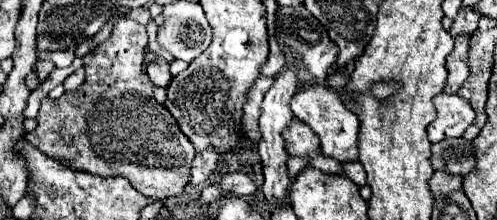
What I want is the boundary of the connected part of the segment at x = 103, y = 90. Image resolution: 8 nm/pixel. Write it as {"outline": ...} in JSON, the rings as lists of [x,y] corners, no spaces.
{"outline":[[[120,20],[110,38],[104,40],[94,52],[82,58],[86,80],[72,92],[62,94],[56,100],[42,98],[42,108],[36,116],[36,130],[26,134],[26,140],[42,150],[46,156],[56,158],[60,164],[84,170],[98,176],[124,176],[132,186],[154,200],[166,200],[184,192],[184,186],[190,180],[190,168],[196,158],[196,150],[190,140],[180,132],[174,116],[154,100],[152,82],[144,74],[144,46],[148,44],[148,34],[142,24],[136,20]]]}

